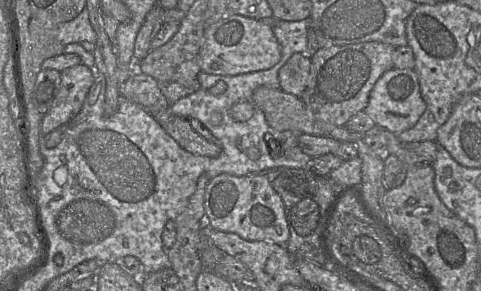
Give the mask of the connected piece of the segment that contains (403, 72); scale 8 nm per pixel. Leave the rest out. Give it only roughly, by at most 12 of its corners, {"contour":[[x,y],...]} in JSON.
{"contour":[[414,69],[387,70],[364,111],[399,134],[426,109]]}

